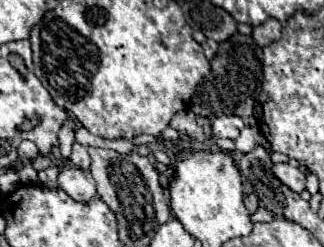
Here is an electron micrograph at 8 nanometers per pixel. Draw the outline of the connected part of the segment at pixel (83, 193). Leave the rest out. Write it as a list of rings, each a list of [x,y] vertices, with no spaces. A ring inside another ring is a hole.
[[[66,165],[58,173],[58,187],[62,187],[76,201],[90,201],[92,197],[98,195],[90,171],[80,171],[78,167],[70,167],[70,165]]]

